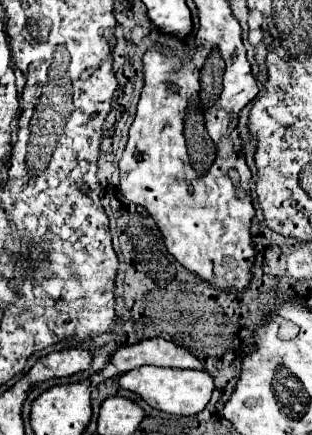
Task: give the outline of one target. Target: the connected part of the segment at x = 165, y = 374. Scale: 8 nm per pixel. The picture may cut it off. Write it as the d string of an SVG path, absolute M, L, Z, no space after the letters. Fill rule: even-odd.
M139 367L119 377L119 385L125 391L137 393L151 407L171 413L171 415L197 415L205 409L215 389L213 377L207 371L191 371L191 369L167 369L167 367Z

